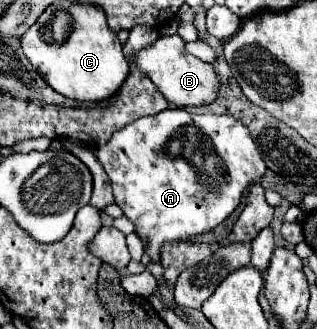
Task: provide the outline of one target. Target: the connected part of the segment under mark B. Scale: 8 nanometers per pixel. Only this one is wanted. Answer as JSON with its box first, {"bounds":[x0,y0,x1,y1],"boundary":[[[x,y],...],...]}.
{"bounds":[131,37,219,105],"boundary":[[[159,37],[153,45],[143,47],[131,57],[131,63],[141,69],[145,77],[149,77],[163,97],[175,105],[205,105],[209,103],[219,91],[219,77],[209,63],[203,63],[197,57],[163,57],[163,37]]]}

